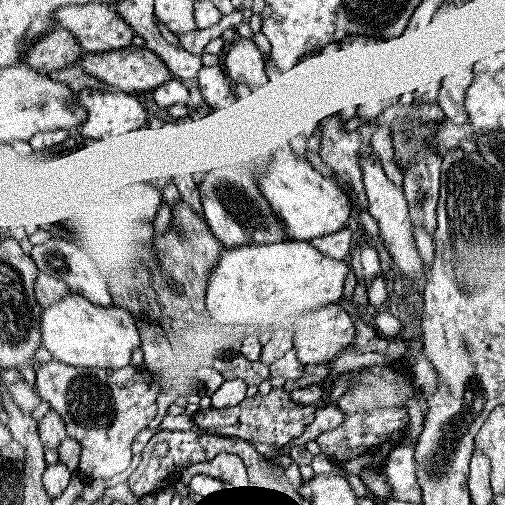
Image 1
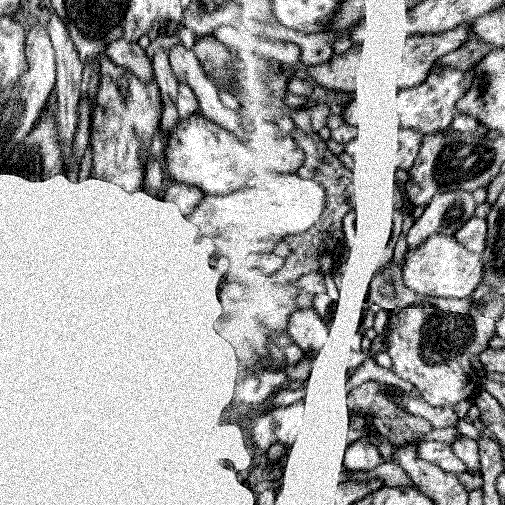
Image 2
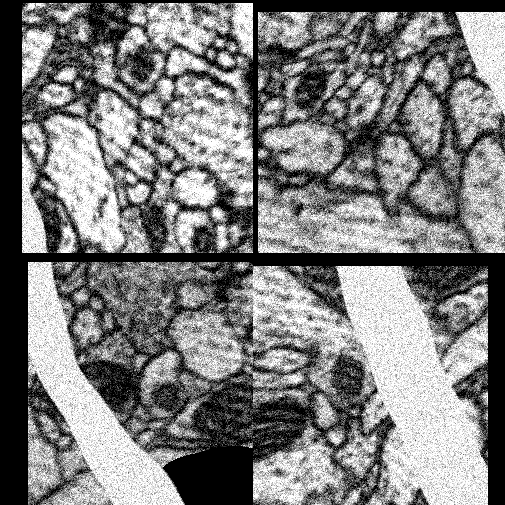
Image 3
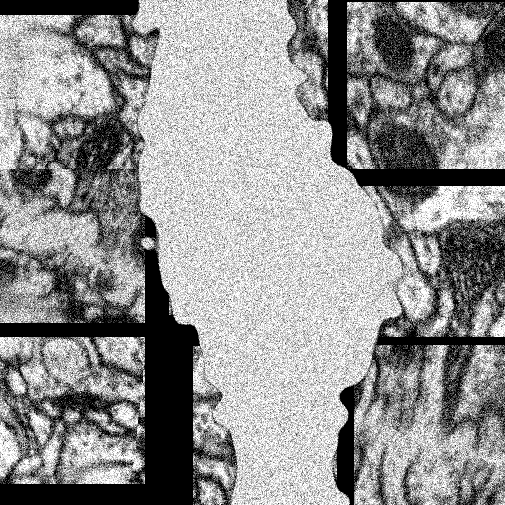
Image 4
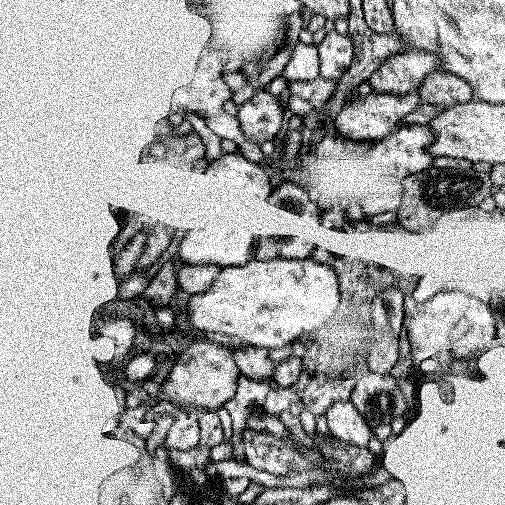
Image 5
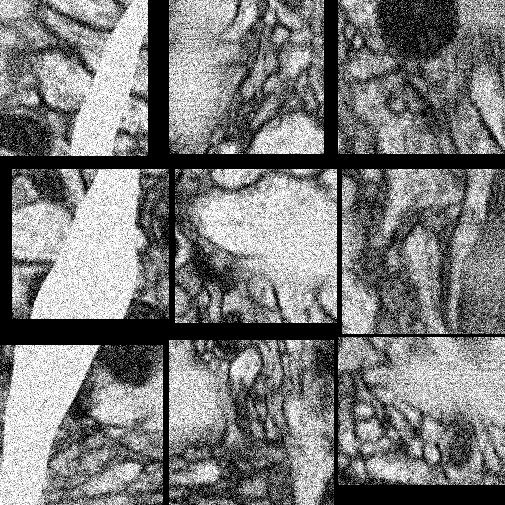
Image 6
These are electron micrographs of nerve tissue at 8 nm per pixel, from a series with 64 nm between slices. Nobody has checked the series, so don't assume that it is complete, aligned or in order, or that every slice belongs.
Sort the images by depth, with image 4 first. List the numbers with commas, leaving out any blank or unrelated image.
4, 3, 1, 5, 2, 6

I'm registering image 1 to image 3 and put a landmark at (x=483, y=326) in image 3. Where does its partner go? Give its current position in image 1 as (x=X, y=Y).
(x=406, y=221)

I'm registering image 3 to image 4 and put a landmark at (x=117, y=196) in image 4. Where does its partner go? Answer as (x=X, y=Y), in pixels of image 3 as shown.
(x=146, y=311)

